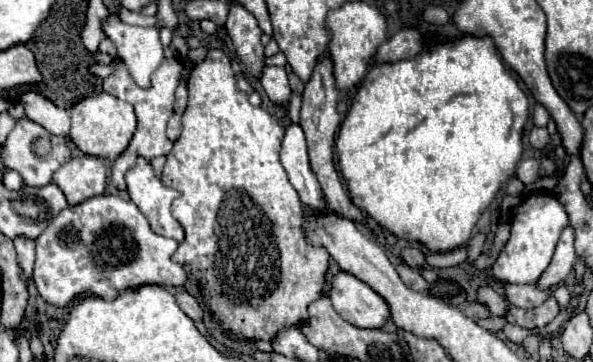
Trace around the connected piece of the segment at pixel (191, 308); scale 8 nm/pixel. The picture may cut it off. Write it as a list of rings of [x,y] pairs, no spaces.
[[[177,291],[175,293],[175,297],[177,297],[177,305],[191,317],[191,319],[195,319],[195,321],[201,321],[201,317],[203,317],[203,311],[201,311],[201,307],[199,307],[199,303],[187,293],[187,291]]]

